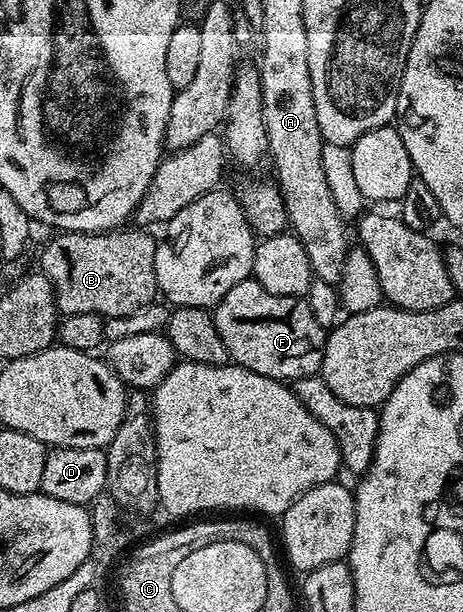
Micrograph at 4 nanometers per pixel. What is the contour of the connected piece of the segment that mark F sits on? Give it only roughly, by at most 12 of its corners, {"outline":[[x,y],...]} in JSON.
{"outline":[[251,277],[213,308],[237,366],[321,372],[328,331],[305,298]]}

